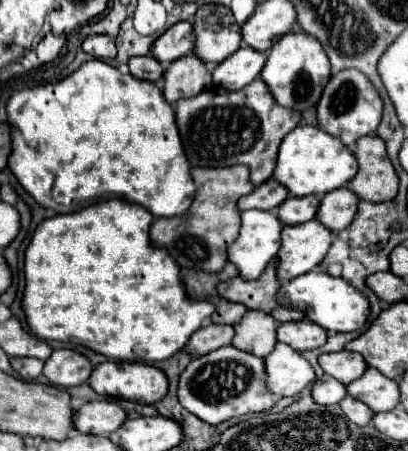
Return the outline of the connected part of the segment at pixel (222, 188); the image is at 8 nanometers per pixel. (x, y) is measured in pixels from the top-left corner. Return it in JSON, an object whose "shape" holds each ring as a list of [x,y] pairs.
{"shape":[[[192,167],[192,179],[196,183],[196,193],[190,209],[176,219],[154,219],[150,227],[150,243],[152,247],[168,249],[180,269],[194,269],[206,273],[218,273],[224,263],[224,249],[236,239],[240,229],[240,211],[236,209],[236,201],[242,195],[248,195],[254,185],[248,179],[248,167]]]}

